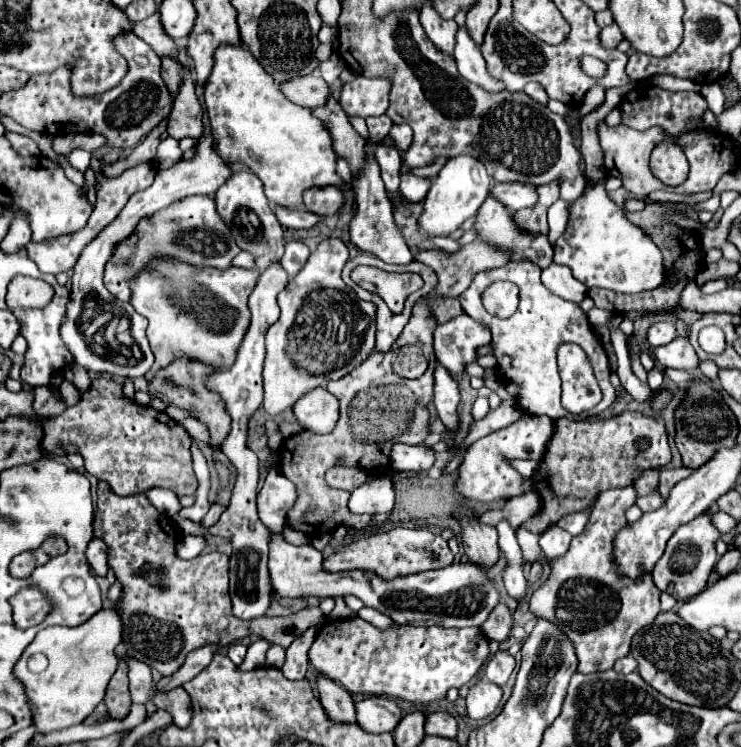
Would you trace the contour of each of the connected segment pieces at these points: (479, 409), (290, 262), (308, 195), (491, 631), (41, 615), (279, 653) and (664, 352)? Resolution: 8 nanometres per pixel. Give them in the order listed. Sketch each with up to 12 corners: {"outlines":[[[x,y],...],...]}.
{"outlines":[[[479,396],[473,402],[471,414],[483,420],[489,412],[487,398]],[[285,244],[281,266],[293,278],[309,258],[309,248]],[[337,186],[307,188],[303,204],[317,216],[343,206]],[[495,606],[481,626],[489,640],[503,642],[513,628],[509,608]],[[37,586],[10,599],[17,628],[41,624],[53,610]],[[269,648],[263,666],[281,668],[285,664],[283,648]],[[689,338],[653,350],[661,366],[695,370],[699,358]]]}

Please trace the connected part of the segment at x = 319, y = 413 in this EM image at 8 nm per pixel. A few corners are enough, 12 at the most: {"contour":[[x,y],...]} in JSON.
{"contour":[[319,386],[295,402],[297,422],[327,434],[339,420],[339,400]]}

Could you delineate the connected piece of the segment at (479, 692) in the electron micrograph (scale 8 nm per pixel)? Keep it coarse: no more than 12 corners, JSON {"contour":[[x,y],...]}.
{"contour":[[489,680],[469,688],[467,712],[483,720],[495,712],[501,688]]}

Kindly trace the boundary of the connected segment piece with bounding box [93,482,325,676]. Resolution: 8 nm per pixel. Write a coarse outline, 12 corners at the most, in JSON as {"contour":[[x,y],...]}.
{"contour":[[97,488],[127,654],[175,674],[205,644],[289,648],[319,608],[231,616],[229,558],[181,560],[169,516]]}

